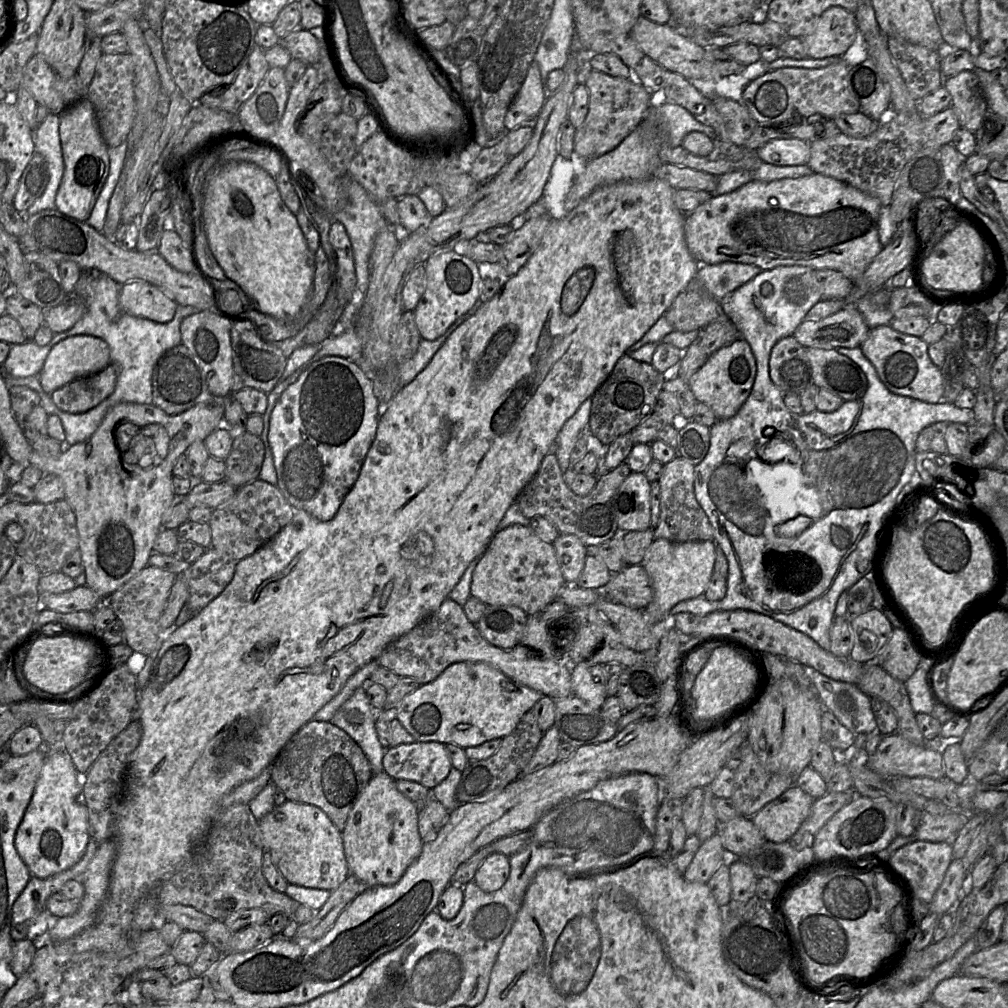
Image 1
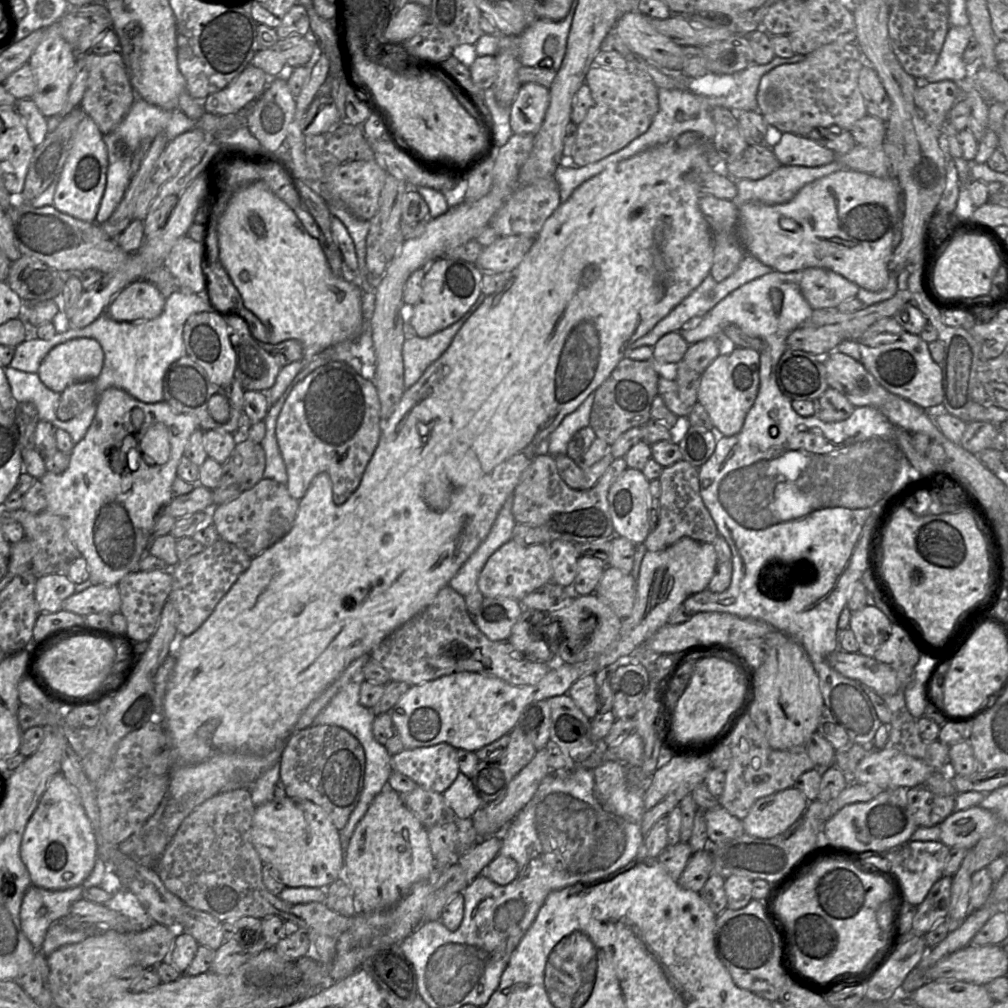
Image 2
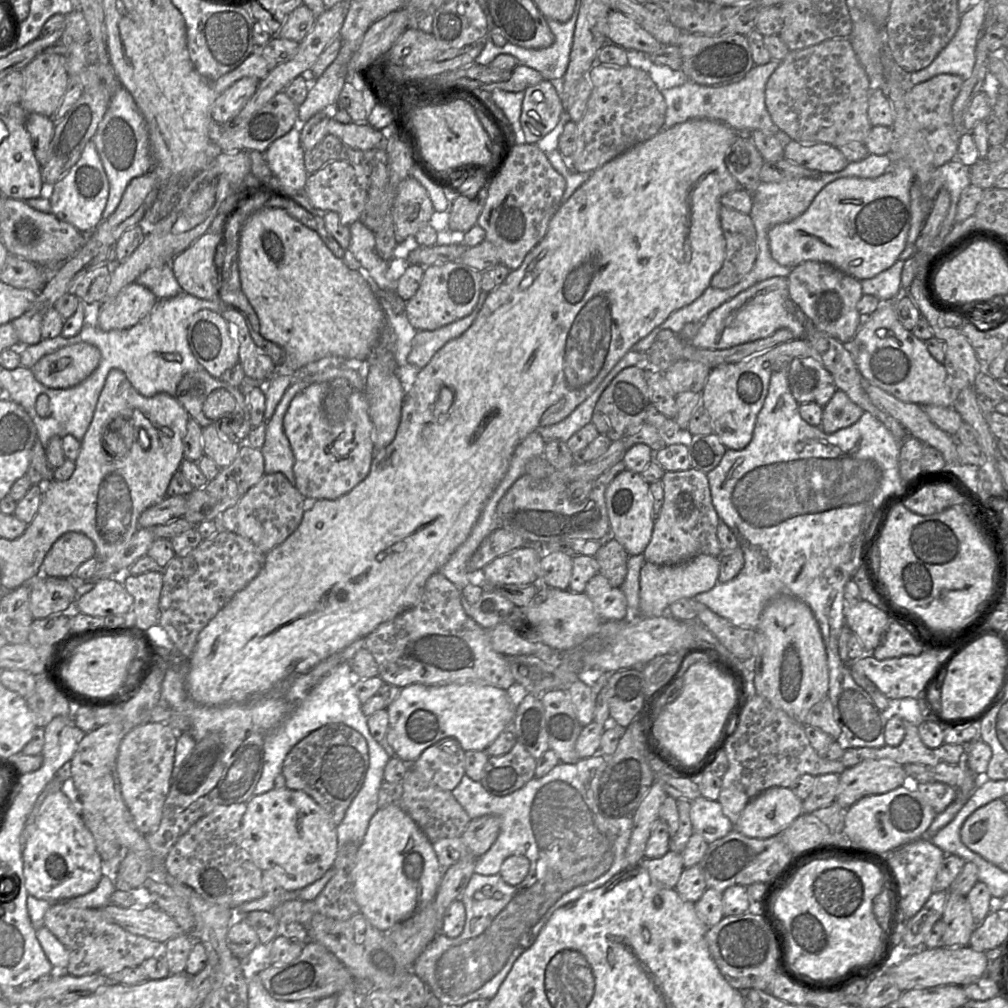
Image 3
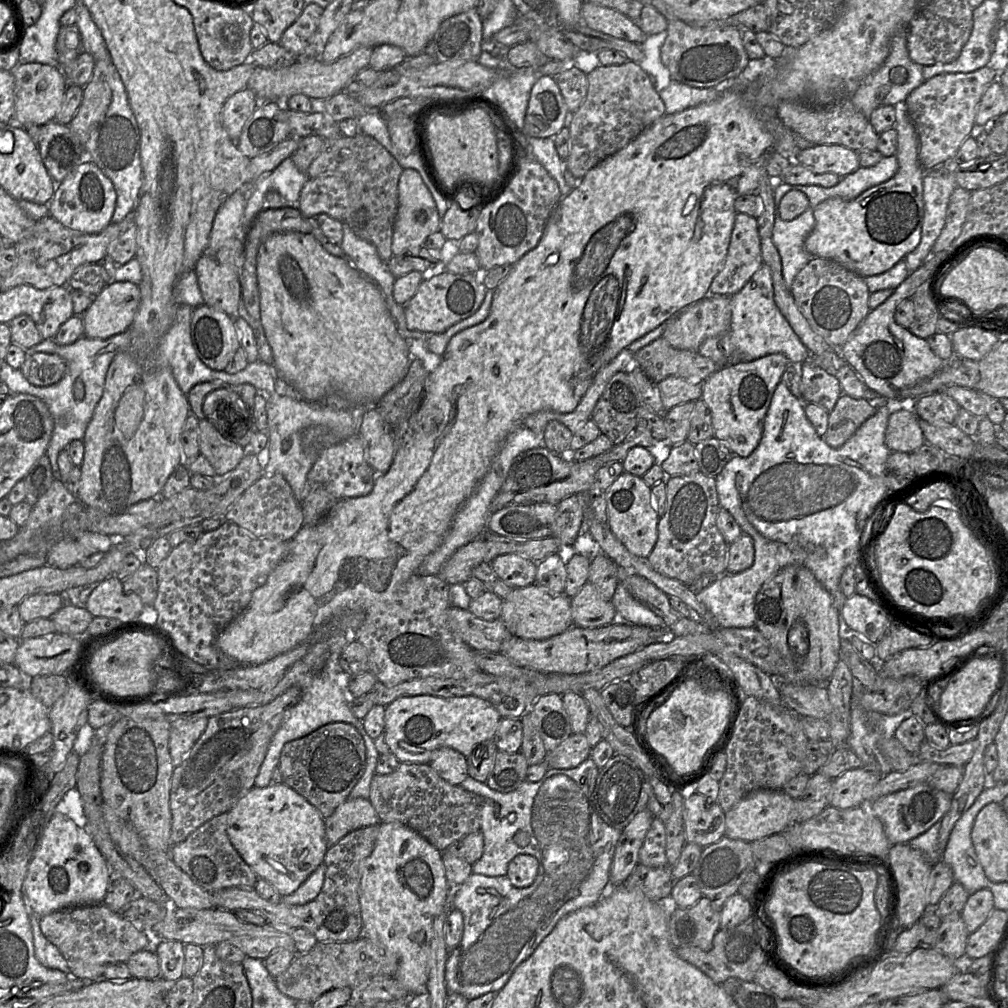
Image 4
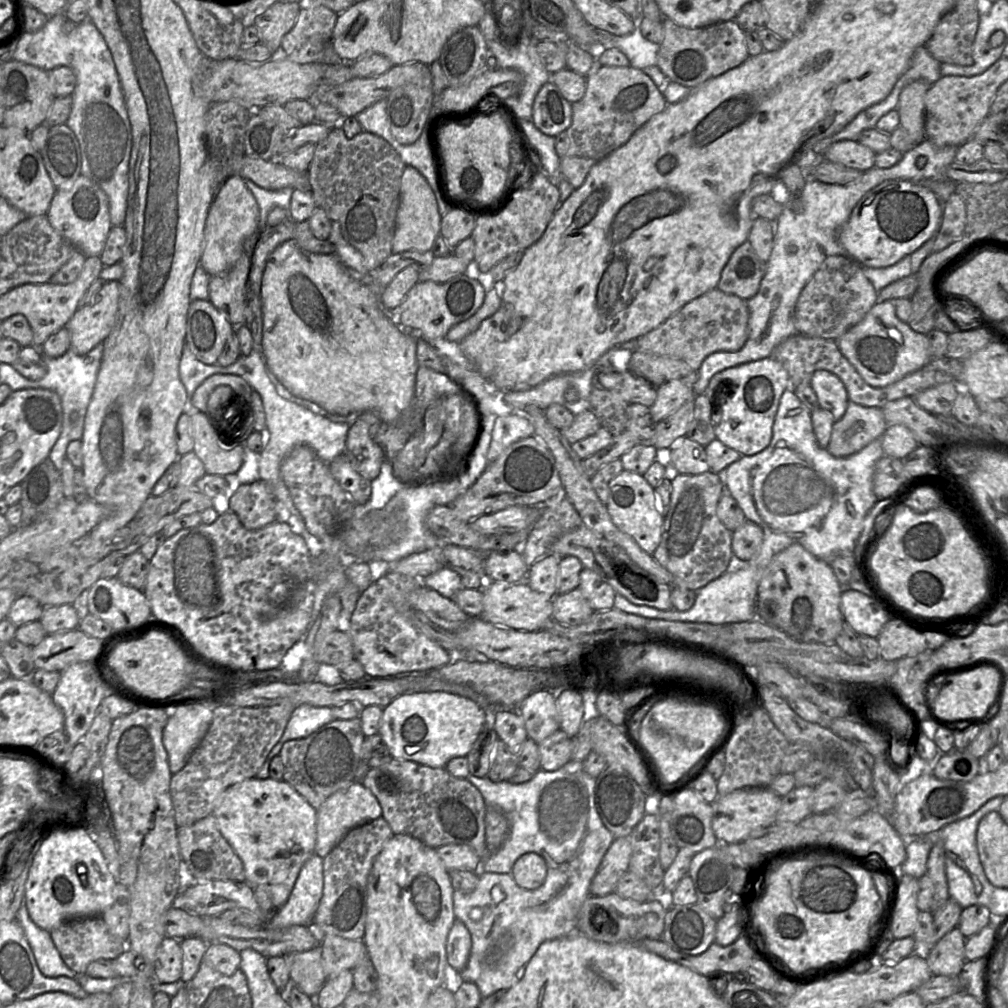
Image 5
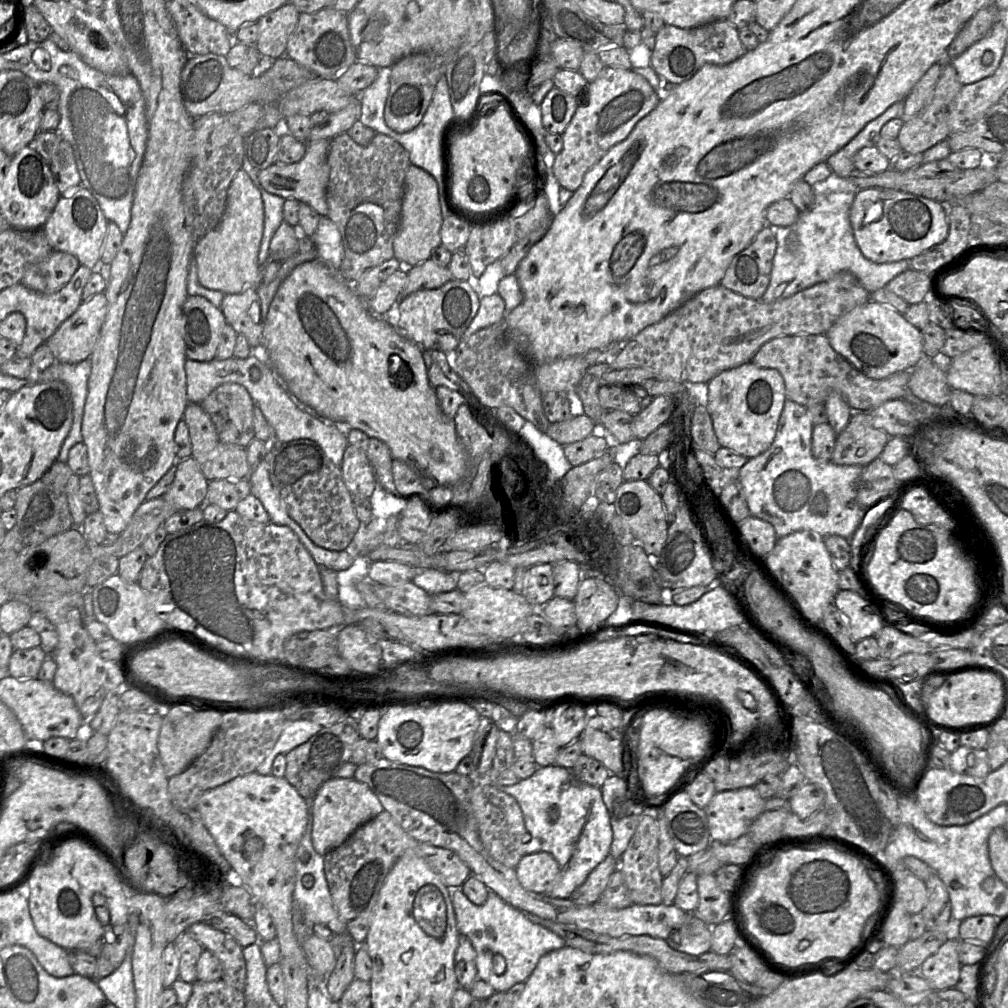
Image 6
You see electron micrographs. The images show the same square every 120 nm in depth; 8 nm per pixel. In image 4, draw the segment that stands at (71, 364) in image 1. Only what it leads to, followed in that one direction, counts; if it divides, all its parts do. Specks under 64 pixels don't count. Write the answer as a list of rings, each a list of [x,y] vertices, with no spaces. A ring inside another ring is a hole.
[[[35,353],[27,355],[19,369],[31,384],[50,386],[64,377],[67,362],[57,354]]]

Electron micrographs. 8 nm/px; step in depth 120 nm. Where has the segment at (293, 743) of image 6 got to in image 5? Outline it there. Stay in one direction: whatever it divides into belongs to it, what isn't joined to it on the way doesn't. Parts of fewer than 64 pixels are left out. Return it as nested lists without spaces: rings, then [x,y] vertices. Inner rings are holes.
[[[308,704],[297,706],[287,723],[281,739],[272,748],[255,777],[258,779],[267,779],[270,777],[270,763],[280,753],[287,741],[306,738],[334,719],[331,707],[315,707]]]

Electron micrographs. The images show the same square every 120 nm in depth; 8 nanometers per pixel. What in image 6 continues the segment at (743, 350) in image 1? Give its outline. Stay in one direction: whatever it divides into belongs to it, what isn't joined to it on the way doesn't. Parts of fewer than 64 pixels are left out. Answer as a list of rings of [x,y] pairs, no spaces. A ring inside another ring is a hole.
[[[752,362],[721,372],[708,382],[708,404],[713,429],[720,447],[750,459],[773,443],[786,401],[782,375],[776,369],[760,368]]]

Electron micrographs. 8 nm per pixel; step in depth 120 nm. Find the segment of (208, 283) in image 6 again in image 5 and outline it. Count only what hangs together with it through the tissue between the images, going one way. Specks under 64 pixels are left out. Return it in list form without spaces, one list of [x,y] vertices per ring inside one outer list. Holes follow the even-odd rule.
[[[238,175],[231,176],[220,186],[205,224],[205,246],[200,265],[208,275],[220,275],[234,266],[243,252],[244,241],[257,231],[258,221],[259,206],[254,195],[243,178]]]

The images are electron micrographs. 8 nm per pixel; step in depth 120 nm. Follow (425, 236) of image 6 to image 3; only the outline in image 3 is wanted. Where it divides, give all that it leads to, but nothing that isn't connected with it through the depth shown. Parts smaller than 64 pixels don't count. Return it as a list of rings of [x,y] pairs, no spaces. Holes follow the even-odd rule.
[[[413,177],[404,179],[397,188],[392,207],[394,233],[398,244],[428,224],[434,207],[426,189]]]

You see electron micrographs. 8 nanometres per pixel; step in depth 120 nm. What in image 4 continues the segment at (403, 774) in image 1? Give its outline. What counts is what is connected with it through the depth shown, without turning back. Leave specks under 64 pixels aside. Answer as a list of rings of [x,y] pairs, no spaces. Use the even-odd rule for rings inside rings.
[[[450,747],[434,751],[429,765],[451,785],[460,785],[469,776],[467,757]]]

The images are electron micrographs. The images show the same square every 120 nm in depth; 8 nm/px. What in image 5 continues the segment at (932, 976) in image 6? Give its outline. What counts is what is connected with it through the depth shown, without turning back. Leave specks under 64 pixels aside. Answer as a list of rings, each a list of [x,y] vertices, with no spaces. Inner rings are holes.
[[[955,927],[945,934],[927,953],[932,975],[958,976],[964,964],[964,945],[967,938]]]

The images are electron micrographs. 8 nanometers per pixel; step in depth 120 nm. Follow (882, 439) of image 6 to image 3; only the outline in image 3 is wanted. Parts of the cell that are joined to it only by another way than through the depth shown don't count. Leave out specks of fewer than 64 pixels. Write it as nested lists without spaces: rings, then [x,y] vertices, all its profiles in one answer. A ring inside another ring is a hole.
[[[836,390],[831,400],[823,407],[821,429],[826,434],[855,424],[865,411],[850,400],[841,390]]]

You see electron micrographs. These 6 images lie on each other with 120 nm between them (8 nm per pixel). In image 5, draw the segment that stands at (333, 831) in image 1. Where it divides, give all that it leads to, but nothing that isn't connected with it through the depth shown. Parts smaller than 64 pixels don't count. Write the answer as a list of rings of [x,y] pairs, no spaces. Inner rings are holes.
[[[252,777],[228,787],[217,799],[212,815],[218,830],[241,859],[247,885],[253,891],[256,886],[264,886],[275,906],[282,907],[303,865],[315,853],[317,810],[284,780]]]

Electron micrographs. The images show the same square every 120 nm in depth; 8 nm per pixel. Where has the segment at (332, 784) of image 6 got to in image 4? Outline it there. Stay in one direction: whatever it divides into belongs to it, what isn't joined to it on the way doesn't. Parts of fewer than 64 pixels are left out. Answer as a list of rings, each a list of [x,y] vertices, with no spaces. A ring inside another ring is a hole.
[[[347,799],[325,819],[328,846],[333,846],[352,831],[379,823],[380,819],[369,799]]]

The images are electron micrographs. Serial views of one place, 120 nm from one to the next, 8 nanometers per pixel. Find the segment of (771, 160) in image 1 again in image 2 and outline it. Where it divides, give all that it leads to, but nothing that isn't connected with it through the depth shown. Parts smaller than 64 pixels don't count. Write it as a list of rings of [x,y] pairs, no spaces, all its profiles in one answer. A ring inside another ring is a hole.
[[[783,133],[772,148],[781,165],[819,167],[832,163],[835,153],[807,137]]]

